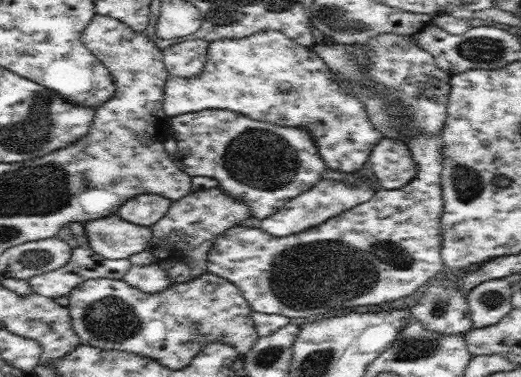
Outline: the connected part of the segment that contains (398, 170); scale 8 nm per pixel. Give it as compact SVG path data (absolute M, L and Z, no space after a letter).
M382 137L372 149L372 174L389 191L406 186L415 178L418 165L406 143Z

